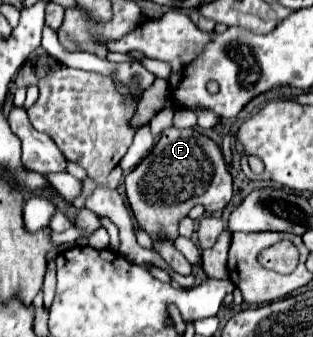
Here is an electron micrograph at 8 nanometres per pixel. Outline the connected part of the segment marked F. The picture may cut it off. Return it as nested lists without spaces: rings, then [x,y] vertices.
[[[178,128],[164,130],[158,144],[152,148],[152,152],[132,172],[126,174],[124,184],[126,184],[126,196],[136,216],[136,222],[146,234],[150,234],[150,238],[162,236],[166,240],[176,240],[180,220],[186,218],[196,204],[202,204],[206,208],[206,214],[212,214],[224,210],[224,206],[232,198],[232,176],[226,168],[220,148],[216,146],[216,142],[212,142],[208,136],[196,130],[178,130]]]

